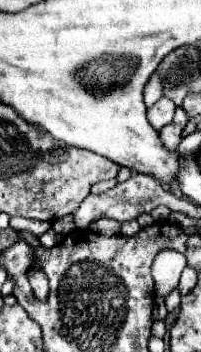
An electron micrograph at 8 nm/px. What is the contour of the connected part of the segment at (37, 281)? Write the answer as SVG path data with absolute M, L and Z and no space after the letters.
M33 269L33 271L29 271L29 281L31 281L31 287L33 287L33 291L35 291L37 299L45 301L45 299L47 299L47 293L49 293L45 273L43 273L43 271L39 271L39 269Z

